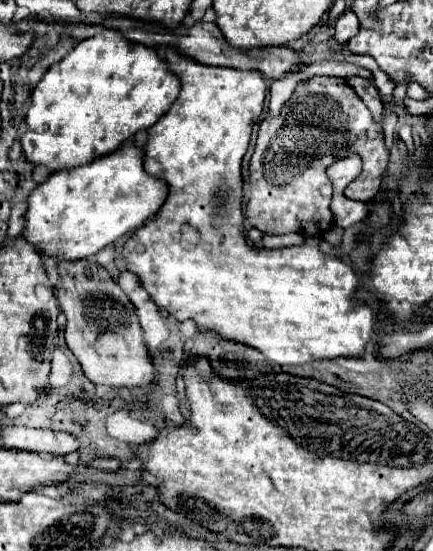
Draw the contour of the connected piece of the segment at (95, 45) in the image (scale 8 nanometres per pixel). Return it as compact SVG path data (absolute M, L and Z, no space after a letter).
M102 28L92 38L78 42L60 62L52 64L42 80L34 86L32 106L26 114L26 134L20 136L24 158L34 166L42 164L52 172L84 166L118 150L138 130L156 124L156 120L174 104L178 92L178 78L168 72L166 62L158 58L154 48L132 44L124 40L120 32Z

